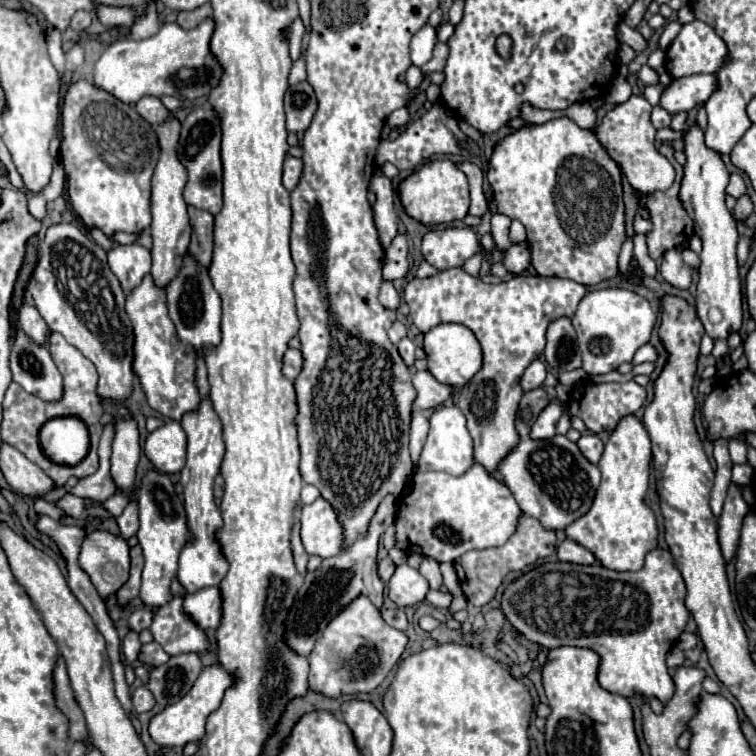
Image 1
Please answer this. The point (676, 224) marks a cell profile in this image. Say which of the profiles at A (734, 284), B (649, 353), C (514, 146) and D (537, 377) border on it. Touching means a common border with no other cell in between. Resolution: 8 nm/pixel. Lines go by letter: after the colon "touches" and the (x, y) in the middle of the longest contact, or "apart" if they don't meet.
A: touches (682, 204)
B: apart
C: apart
D: apart

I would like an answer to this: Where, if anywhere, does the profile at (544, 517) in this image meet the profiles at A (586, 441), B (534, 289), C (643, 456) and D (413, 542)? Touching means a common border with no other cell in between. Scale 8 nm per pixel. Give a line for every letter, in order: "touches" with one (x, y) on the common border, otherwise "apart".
A: touches (584, 455)
B: touches (503, 459)
C: touches (592, 500)
D: touches (513, 496)

